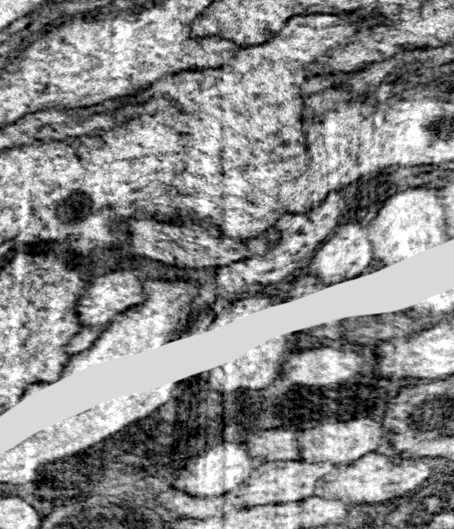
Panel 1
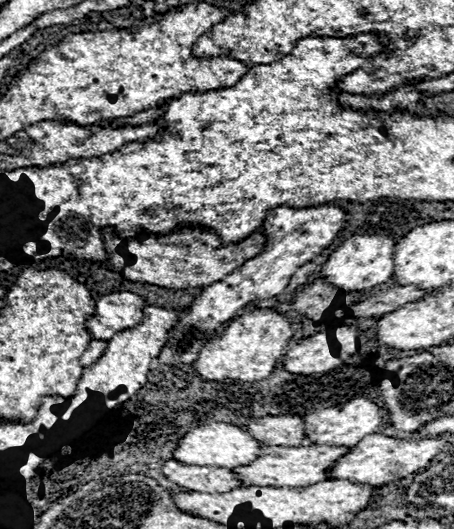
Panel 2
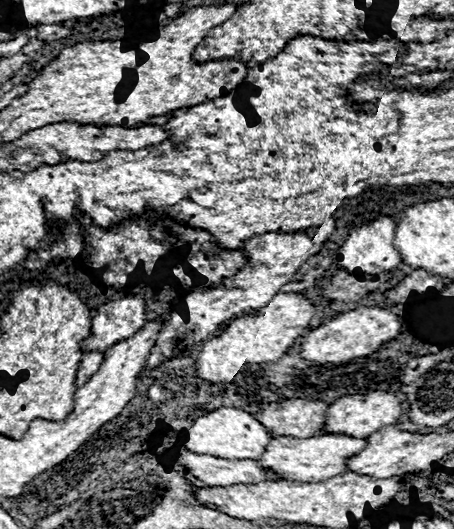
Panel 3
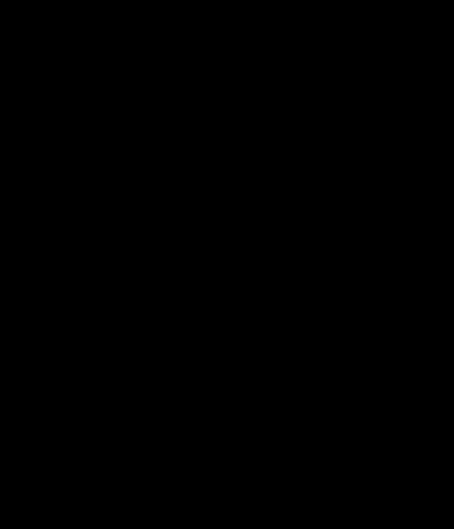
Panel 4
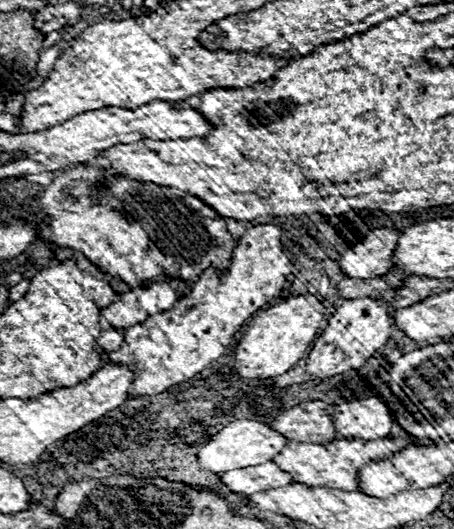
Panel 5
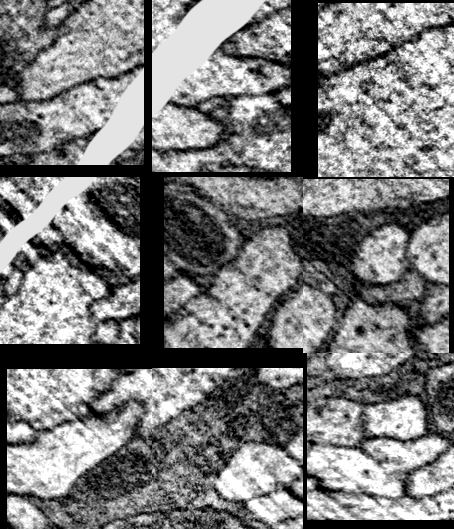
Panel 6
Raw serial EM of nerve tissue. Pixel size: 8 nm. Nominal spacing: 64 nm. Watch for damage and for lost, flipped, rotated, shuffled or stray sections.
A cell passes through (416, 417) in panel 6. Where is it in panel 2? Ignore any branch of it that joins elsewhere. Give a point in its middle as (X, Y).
(347, 425)

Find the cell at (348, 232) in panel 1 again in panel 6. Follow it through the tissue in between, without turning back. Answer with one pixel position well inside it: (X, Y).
(383, 256)

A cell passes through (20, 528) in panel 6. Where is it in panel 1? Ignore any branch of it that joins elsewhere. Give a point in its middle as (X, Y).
(14, 517)

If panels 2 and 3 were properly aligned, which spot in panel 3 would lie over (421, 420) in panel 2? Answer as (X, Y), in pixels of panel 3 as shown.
(435, 417)

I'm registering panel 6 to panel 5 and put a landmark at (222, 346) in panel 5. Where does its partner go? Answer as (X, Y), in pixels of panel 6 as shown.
(246, 335)

